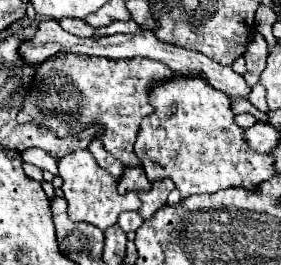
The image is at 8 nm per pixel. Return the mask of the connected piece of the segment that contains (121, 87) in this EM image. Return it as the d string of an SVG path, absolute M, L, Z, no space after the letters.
M58 54L50 60L42 62L38 66L38 72L34 76L34 90L26 96L22 114L18 118L34 120L40 124L46 124L46 128L54 128L58 136L68 136L70 132L78 132L82 124L90 124L90 120L98 120L98 124L106 126L106 132L100 136L104 142L104 148L116 156L124 166L140 166L138 156L134 154L134 142L140 132L140 122L148 114L152 114L152 108L148 104L148 90L152 82L168 80L172 72L166 68L166 64L148 60L148 58L128 58L128 60L110 60L110 58L98 58L98 56L84 56L84 54Z

